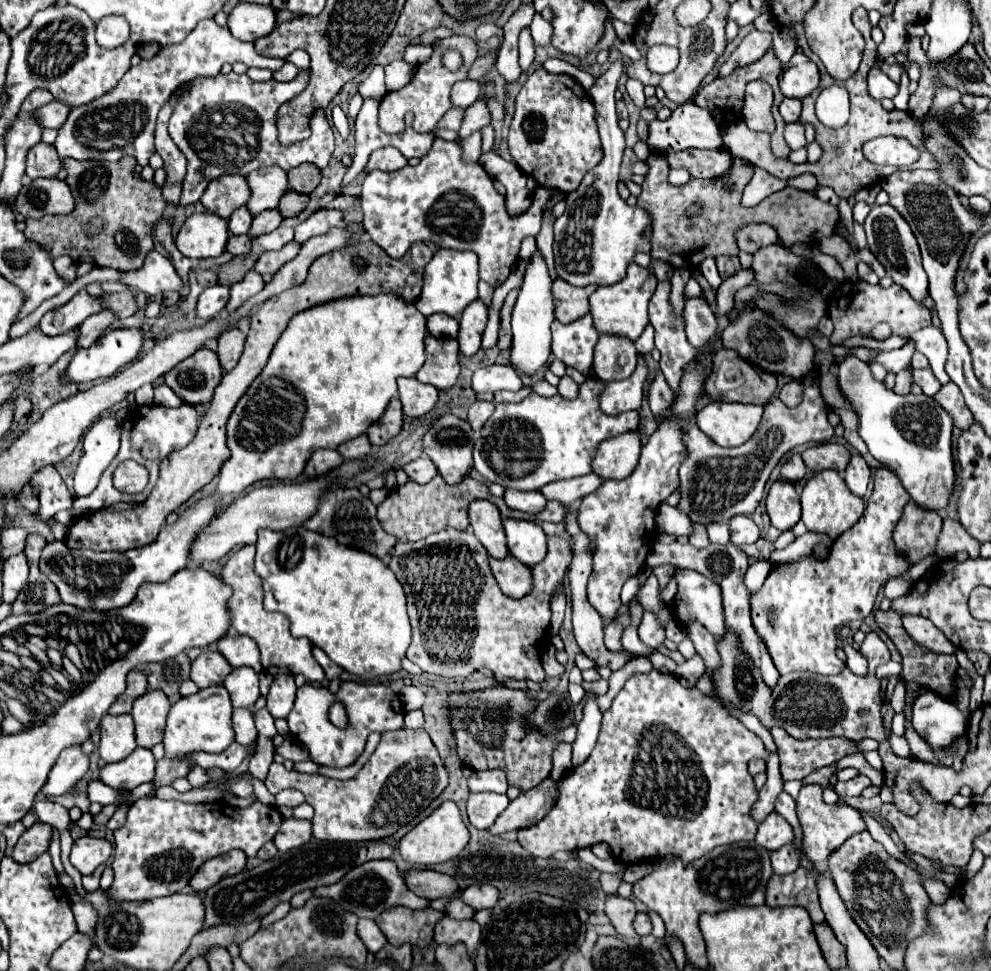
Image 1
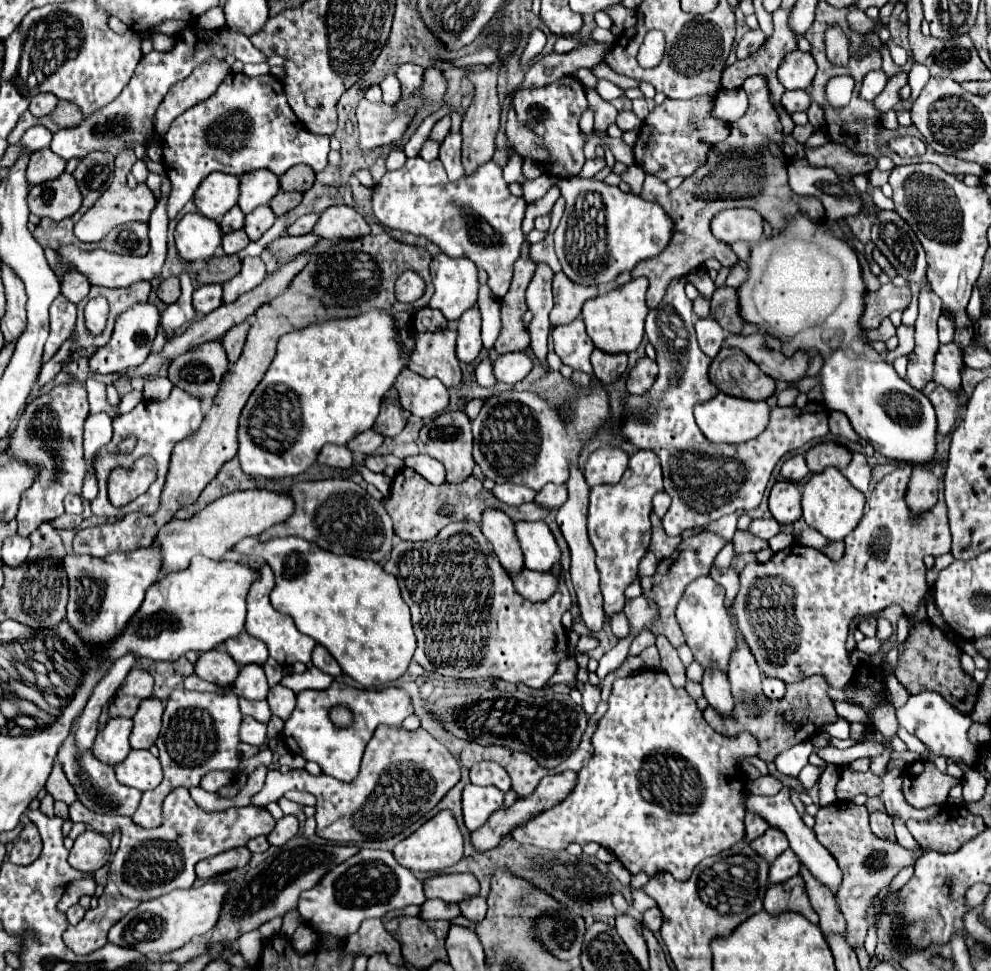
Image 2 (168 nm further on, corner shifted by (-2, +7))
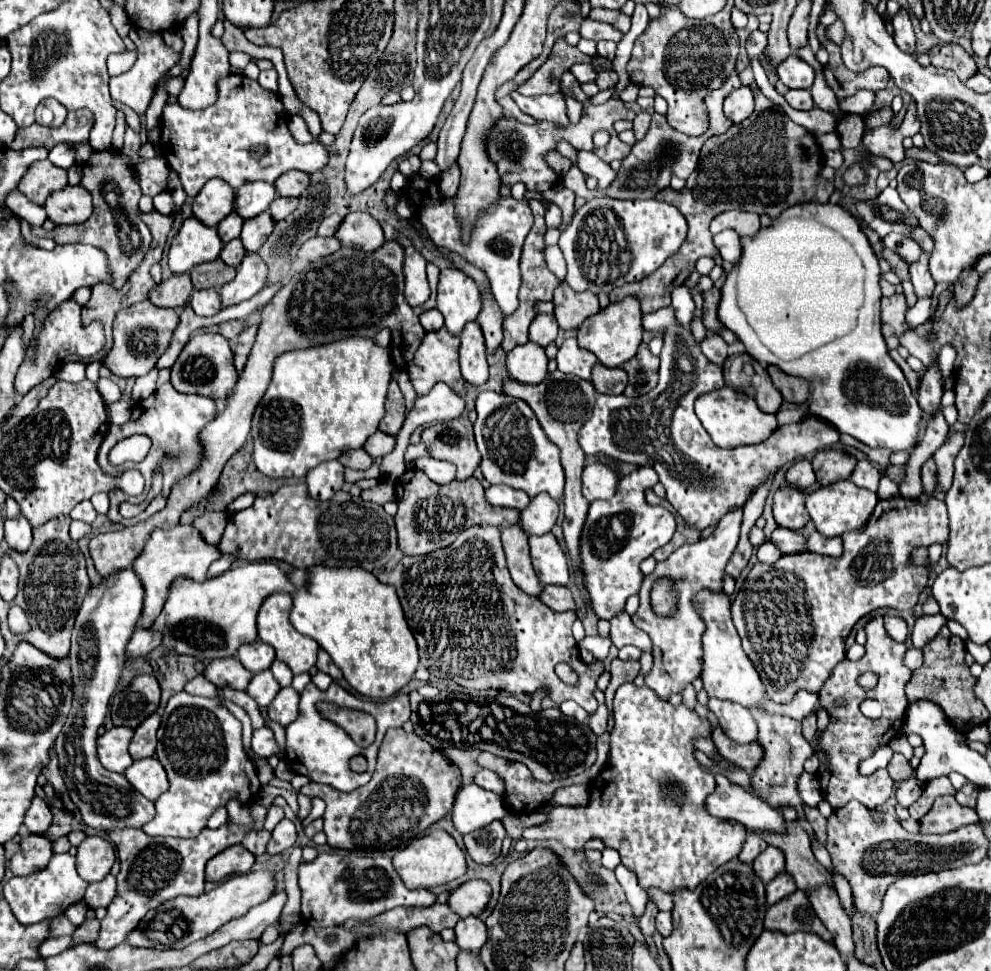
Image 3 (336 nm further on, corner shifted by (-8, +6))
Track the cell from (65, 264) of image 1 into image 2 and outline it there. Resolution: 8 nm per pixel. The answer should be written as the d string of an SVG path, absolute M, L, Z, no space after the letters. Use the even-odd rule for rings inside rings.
M71 269L67 273L63 271L59 275L59 281L61 281L61 295L73 303L79 303L81 299L85 299L89 293L89 287L91 287L89 279L83 273L77 273L75 269Z

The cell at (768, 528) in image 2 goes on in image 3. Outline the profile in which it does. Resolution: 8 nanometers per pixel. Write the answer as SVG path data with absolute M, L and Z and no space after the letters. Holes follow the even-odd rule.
M777 528L773 532L773 542L779 546L781 554L801 554L807 552L807 538L799 532L791 532L787 528Z

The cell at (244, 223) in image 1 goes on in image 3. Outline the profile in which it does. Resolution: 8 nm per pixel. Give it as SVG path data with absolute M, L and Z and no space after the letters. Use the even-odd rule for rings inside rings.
M235 212L227 218L223 218L219 224L217 224L217 232L219 232L219 238L223 242L229 242L233 238L239 238L241 234L241 226L243 226L243 218L239 218Z

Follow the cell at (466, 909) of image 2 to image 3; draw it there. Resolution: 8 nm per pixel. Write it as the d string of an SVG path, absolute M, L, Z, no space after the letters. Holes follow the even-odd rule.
M463 918L457 922L455 944L459 946L459 950L479 954L485 940L487 940L487 928L479 918Z

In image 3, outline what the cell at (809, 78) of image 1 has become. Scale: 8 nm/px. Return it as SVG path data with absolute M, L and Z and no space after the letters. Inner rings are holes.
M791 54L777 68L777 76L781 76L781 82L787 88L811 88L815 72L813 72L813 68L805 60L801 60L799 56Z

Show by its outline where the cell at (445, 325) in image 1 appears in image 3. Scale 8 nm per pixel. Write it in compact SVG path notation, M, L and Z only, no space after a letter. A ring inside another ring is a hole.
M427 310L427 312L423 312L421 316L419 316L419 320L421 320L421 326L427 330L427 332L435 332L435 330L439 330L439 328L443 328L443 316L441 316L441 312L439 310Z

